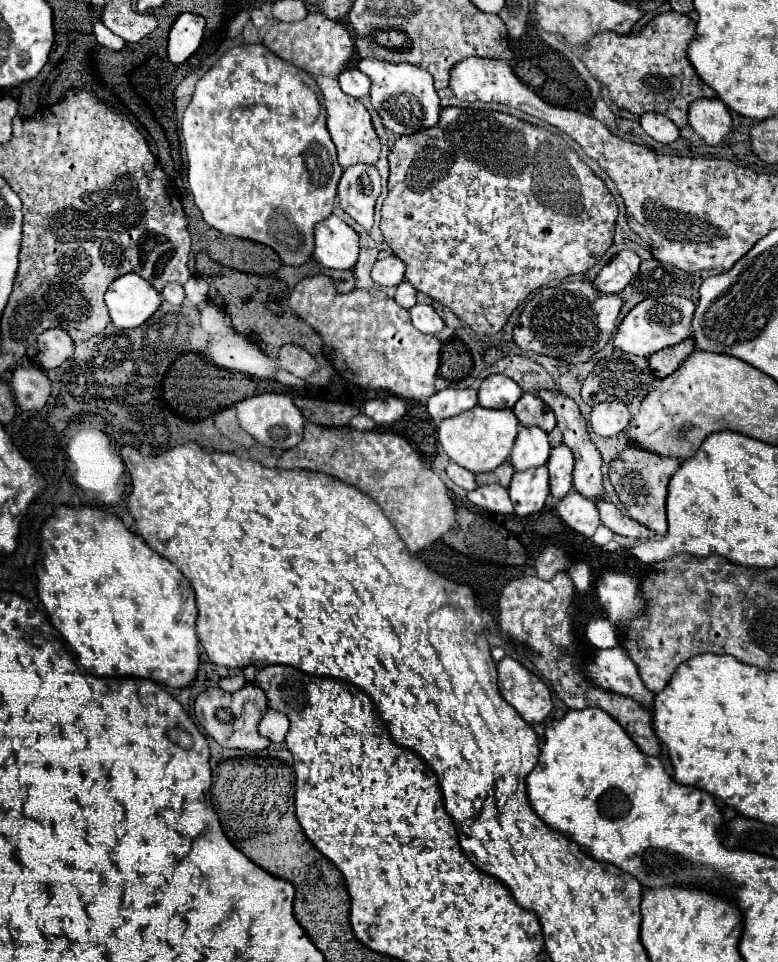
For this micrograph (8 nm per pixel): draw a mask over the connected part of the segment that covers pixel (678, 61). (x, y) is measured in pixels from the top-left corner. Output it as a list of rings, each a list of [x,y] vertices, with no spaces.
[[[674,10],[650,20],[638,34],[620,36],[614,32],[596,34],[584,54],[582,62],[592,76],[608,88],[612,102],[636,116],[644,112],[660,112],[668,116],[678,128],[688,126],[688,106],[696,98],[718,98],[718,94],[698,78],[688,60],[688,46],[694,40],[696,22]]]

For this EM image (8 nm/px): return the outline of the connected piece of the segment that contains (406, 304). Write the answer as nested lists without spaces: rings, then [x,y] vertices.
[[[402,282],[402,284],[398,284],[398,288],[396,288],[394,300],[396,300],[402,308],[410,310],[410,308],[416,304],[416,290],[414,290],[408,282]]]

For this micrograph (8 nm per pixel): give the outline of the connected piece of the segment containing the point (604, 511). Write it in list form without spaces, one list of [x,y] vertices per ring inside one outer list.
[[[600,498],[600,502],[596,502],[598,510],[600,510],[600,518],[602,522],[620,536],[628,536],[628,538],[654,538],[654,532],[648,530],[646,526],[642,526],[640,522],[626,518],[612,502]]]

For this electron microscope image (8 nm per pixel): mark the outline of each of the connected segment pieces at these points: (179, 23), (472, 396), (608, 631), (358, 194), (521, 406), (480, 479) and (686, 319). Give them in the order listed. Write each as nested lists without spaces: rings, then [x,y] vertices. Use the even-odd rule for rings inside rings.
[[[192,12],[180,14],[168,36],[168,58],[174,64],[182,64],[190,54],[194,54],[202,42],[204,28],[206,20],[202,16]]]
[[[440,390],[428,398],[428,414],[440,422],[458,416],[478,404],[476,390]]]
[[[592,618],[586,626],[586,638],[594,648],[614,648],[618,640],[618,630],[606,618]]]
[[[354,164],[344,170],[338,184],[340,208],[368,232],[374,226],[374,204],[380,196],[380,174],[370,164]]]
[[[530,392],[522,394],[522,398],[516,402],[516,406],[512,410],[524,426],[538,426],[544,432],[550,432],[556,426],[556,418],[554,418],[552,410],[538,396],[534,396]]]
[[[502,464],[502,466],[498,466],[498,468],[492,470],[492,472],[476,474],[476,484],[478,484],[478,486],[484,486],[484,484],[500,484],[500,486],[508,488],[508,484],[510,484],[510,480],[512,480],[512,474],[514,474],[512,466],[510,466],[510,464]]]
[[[668,294],[668,296],[660,296],[660,298],[648,298],[644,302],[640,302],[638,306],[634,306],[628,316],[622,320],[618,334],[614,338],[614,346],[624,350],[626,354],[634,354],[634,356],[650,356],[662,348],[674,346],[686,338],[690,338],[690,330],[692,330],[692,318],[694,318],[694,302],[676,294]]]

